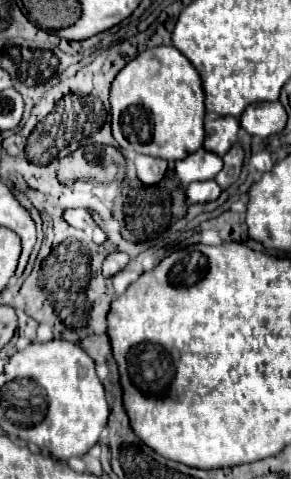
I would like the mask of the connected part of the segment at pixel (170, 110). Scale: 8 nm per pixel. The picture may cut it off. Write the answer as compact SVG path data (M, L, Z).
M175 46L149 48L137 54L111 84L113 138L125 150L165 158L169 162L181 160L203 148L203 100L205 94L199 72Z

